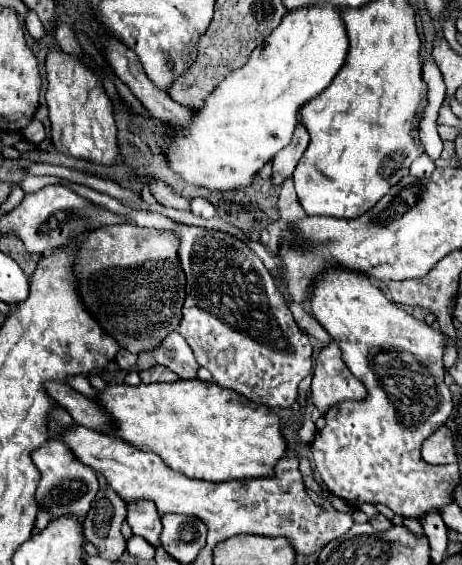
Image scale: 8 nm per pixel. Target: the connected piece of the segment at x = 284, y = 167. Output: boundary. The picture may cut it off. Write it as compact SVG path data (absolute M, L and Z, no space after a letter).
M298 122L296 130L294 130L294 136L292 136L292 142L288 146L284 146L276 158L274 158L274 170L272 170L272 178L274 178L274 184L282 184L286 178L292 176L296 164L300 162L306 146L308 146L308 130L304 124Z

